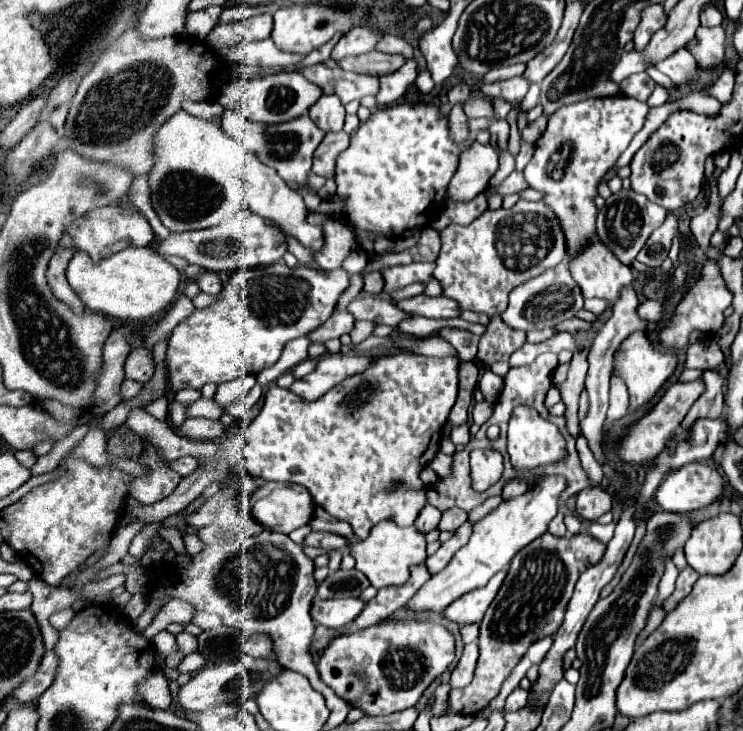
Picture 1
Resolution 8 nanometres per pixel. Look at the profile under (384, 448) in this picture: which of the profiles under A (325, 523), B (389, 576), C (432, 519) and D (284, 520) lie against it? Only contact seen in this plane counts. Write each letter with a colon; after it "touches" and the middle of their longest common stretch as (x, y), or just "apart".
A: touches (340, 519)
B: touches (380, 523)
C: touches (418, 514)
D: touches (297, 484)

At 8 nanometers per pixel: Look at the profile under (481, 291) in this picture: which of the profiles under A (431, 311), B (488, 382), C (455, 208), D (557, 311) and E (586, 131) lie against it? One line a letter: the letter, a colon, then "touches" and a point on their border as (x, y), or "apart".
A: touches (453, 300)
B: apart
C: touches (462, 224)
D: touches (525, 283)
E: touches (559, 224)

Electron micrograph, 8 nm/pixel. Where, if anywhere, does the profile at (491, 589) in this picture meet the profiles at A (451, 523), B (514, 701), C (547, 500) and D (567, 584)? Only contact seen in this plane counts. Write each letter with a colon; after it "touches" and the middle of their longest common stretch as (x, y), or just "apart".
A: apart
B: apart
C: touches (474, 588)
D: touches (493, 597)

